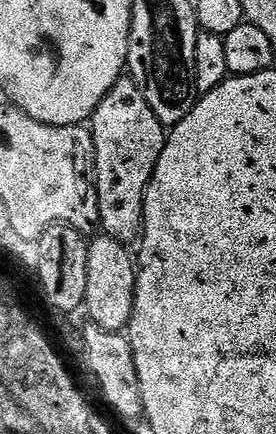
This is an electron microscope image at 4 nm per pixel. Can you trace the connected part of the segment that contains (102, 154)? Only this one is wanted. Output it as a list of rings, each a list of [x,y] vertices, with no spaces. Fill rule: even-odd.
[[[122,77],[116,82],[114,89],[106,93],[106,97],[92,114],[90,130],[96,150],[96,192],[100,210],[100,227],[103,234],[109,235],[120,243],[135,244],[141,238],[144,229],[144,198],[150,181],[154,177],[158,157],[162,157],[166,128],[158,121],[158,117],[154,117],[154,109],[146,105],[146,97],[142,97],[142,89],[138,89],[136,82],[130,77]]]

